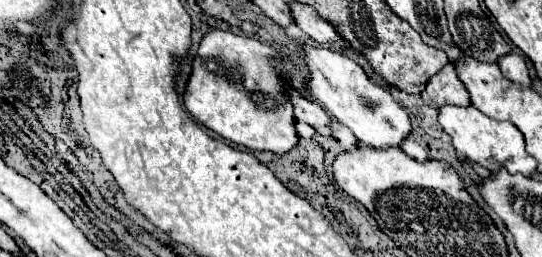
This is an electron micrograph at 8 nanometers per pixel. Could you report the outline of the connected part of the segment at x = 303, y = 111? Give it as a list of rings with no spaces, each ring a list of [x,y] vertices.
[[[297,92],[291,94],[291,98],[293,98],[293,106],[295,106],[293,112],[295,112],[295,118],[299,122],[305,122],[305,124],[309,124],[313,128],[321,128],[321,126],[329,128],[331,116],[319,104],[315,104],[315,102],[299,96]]]

